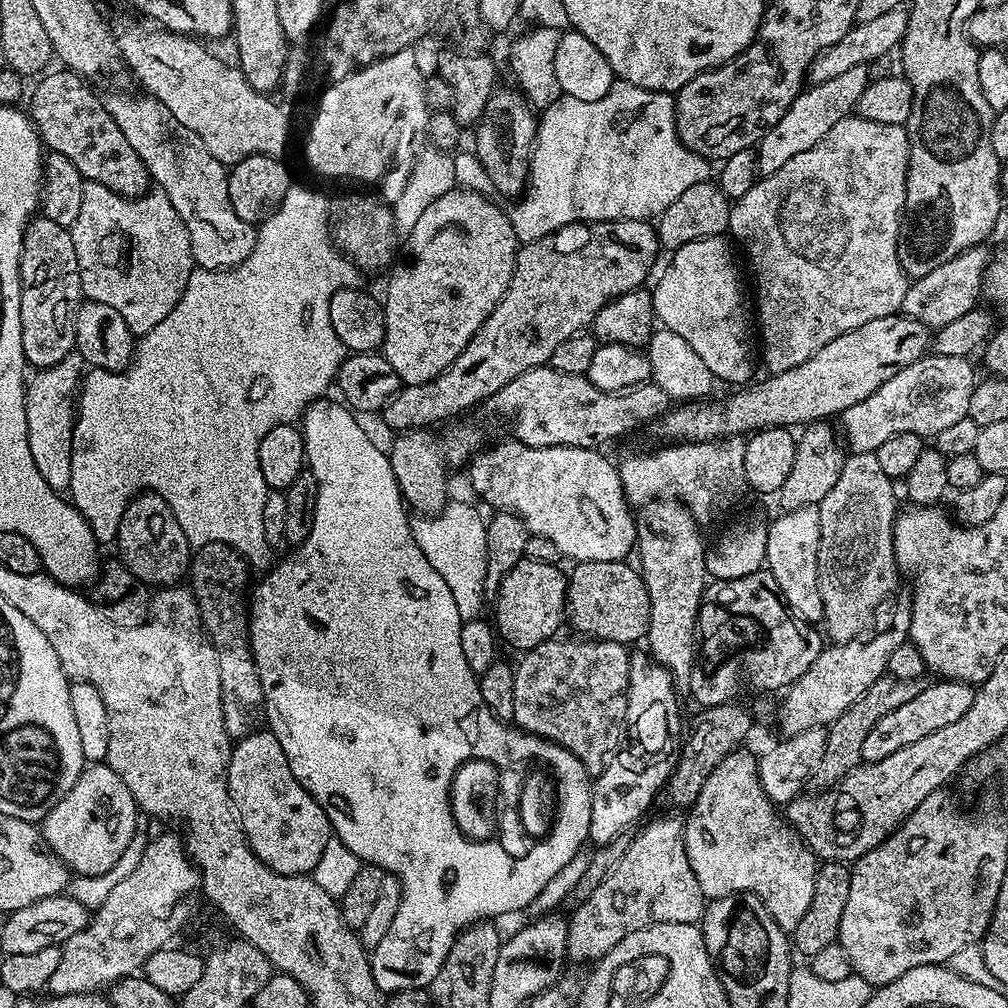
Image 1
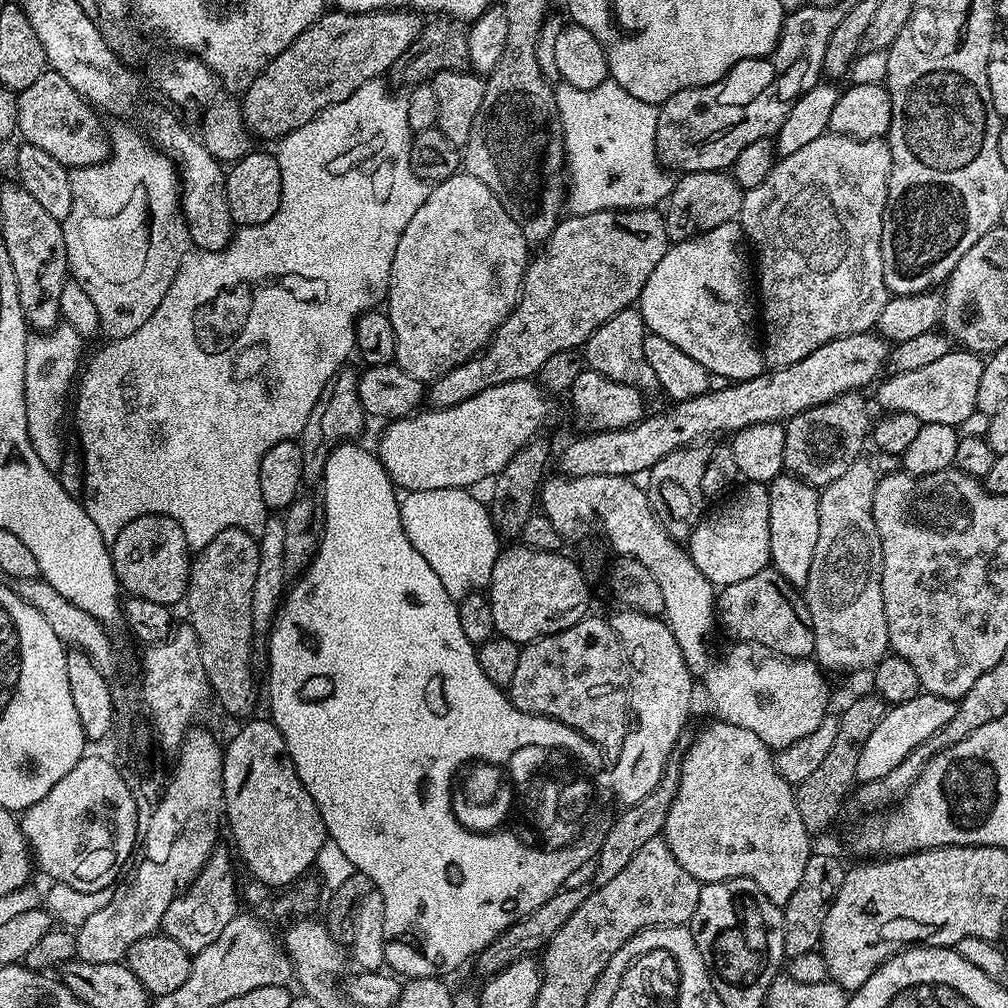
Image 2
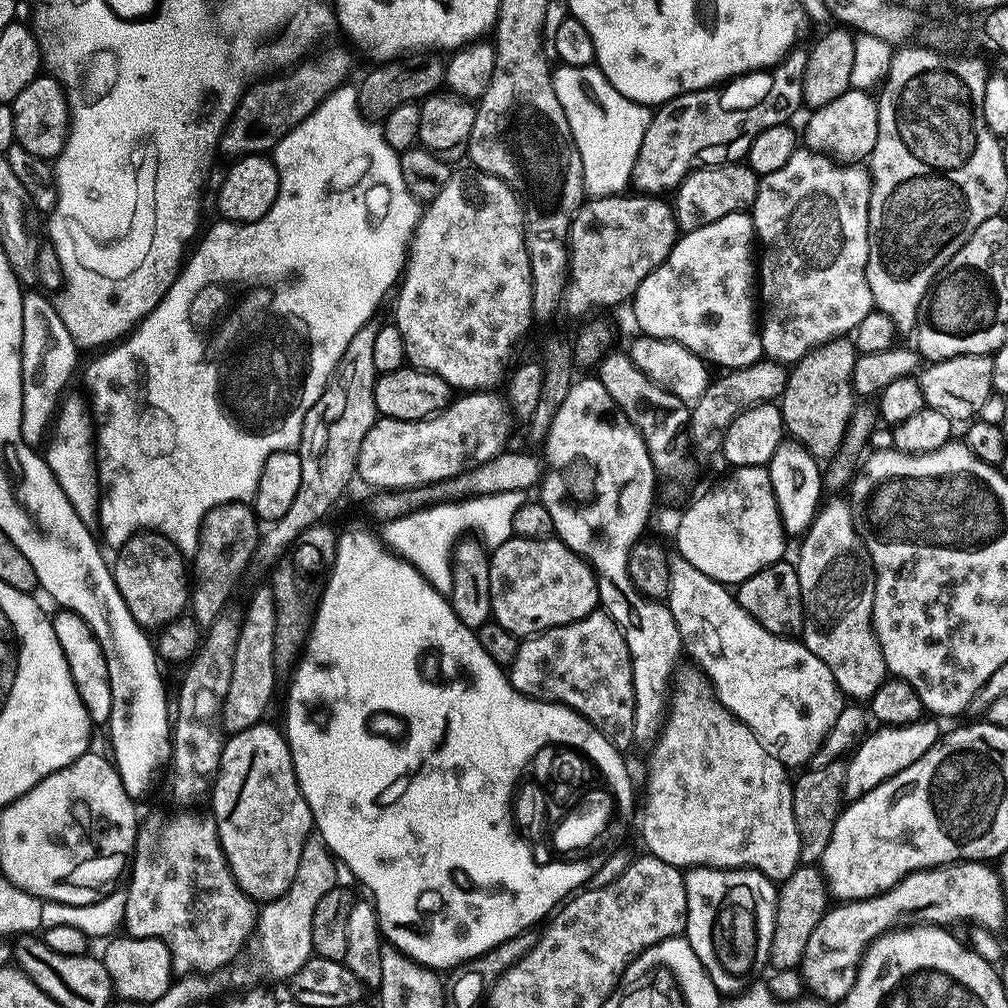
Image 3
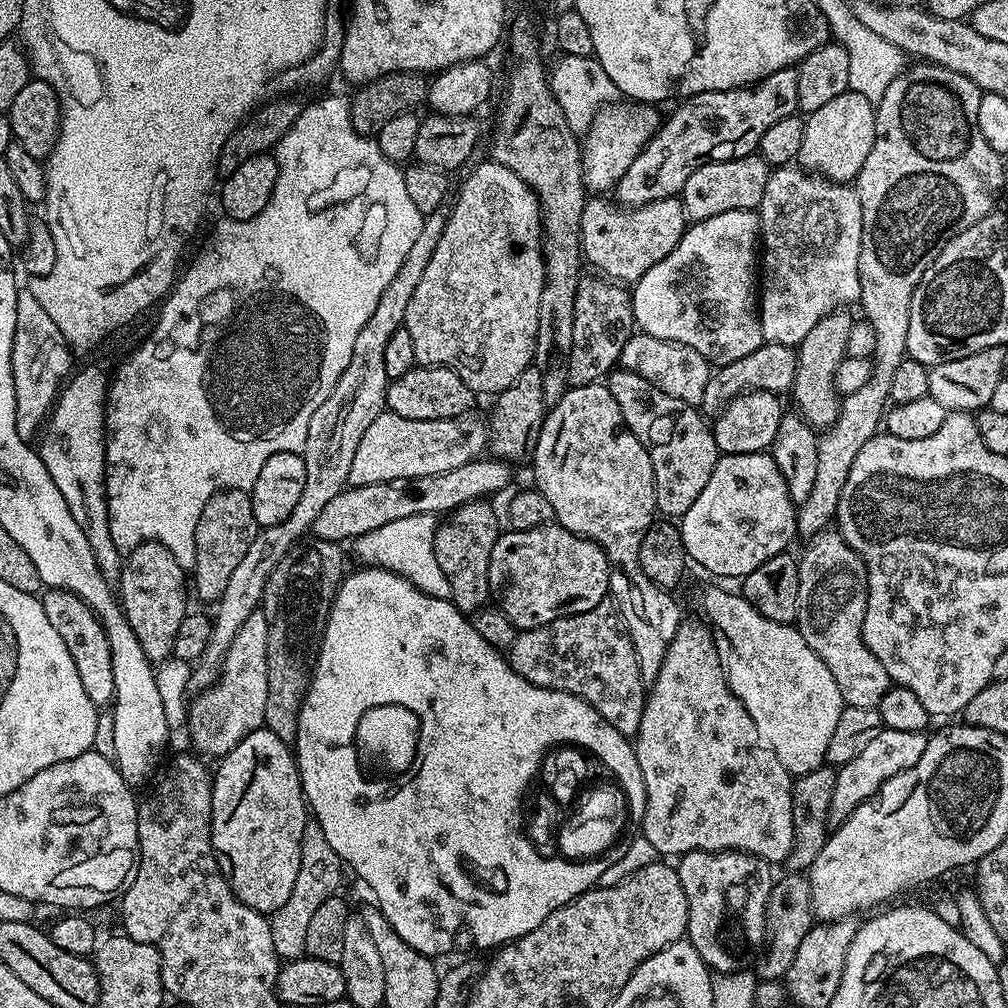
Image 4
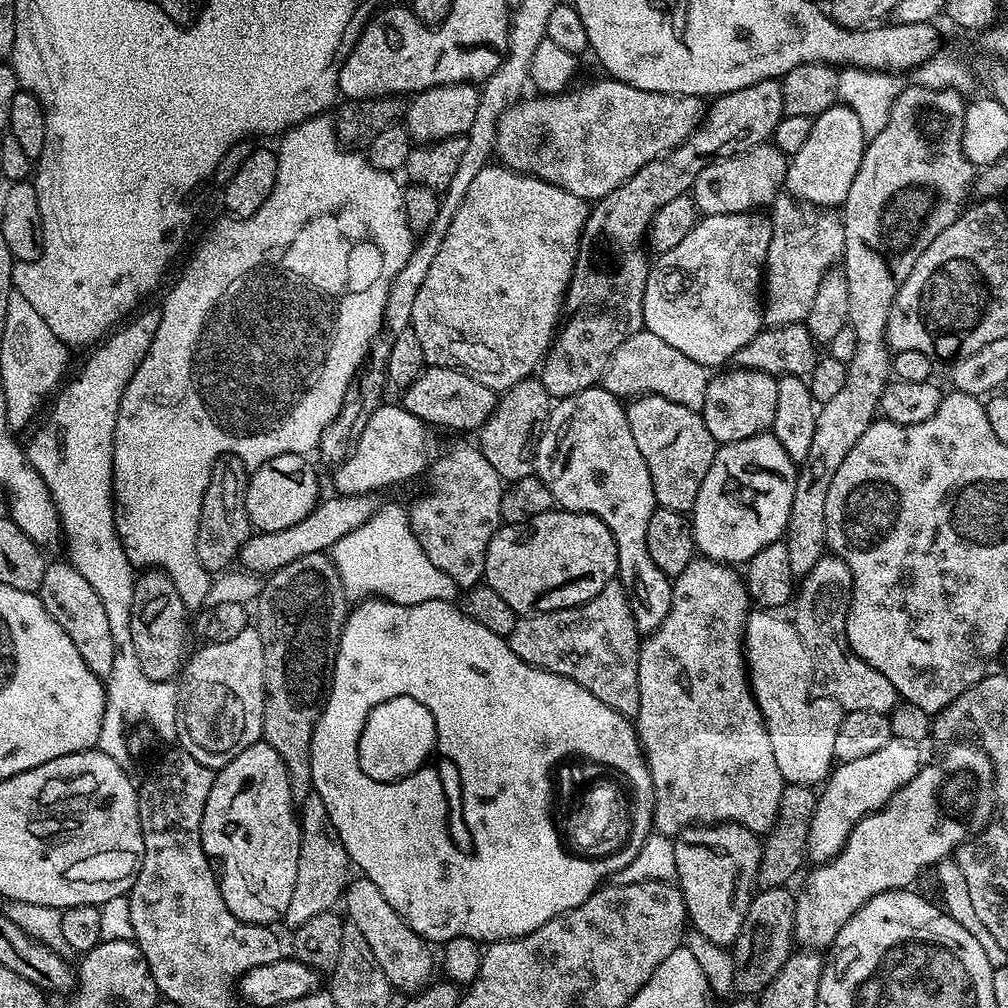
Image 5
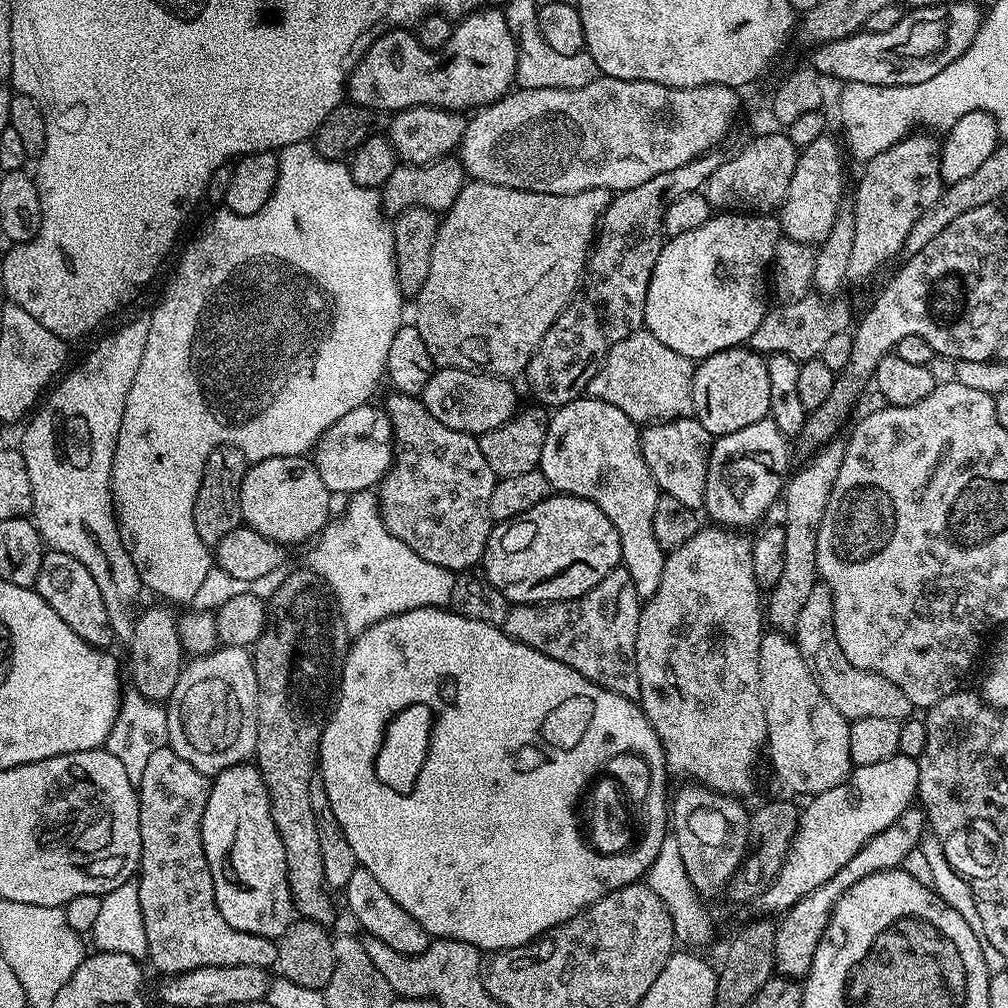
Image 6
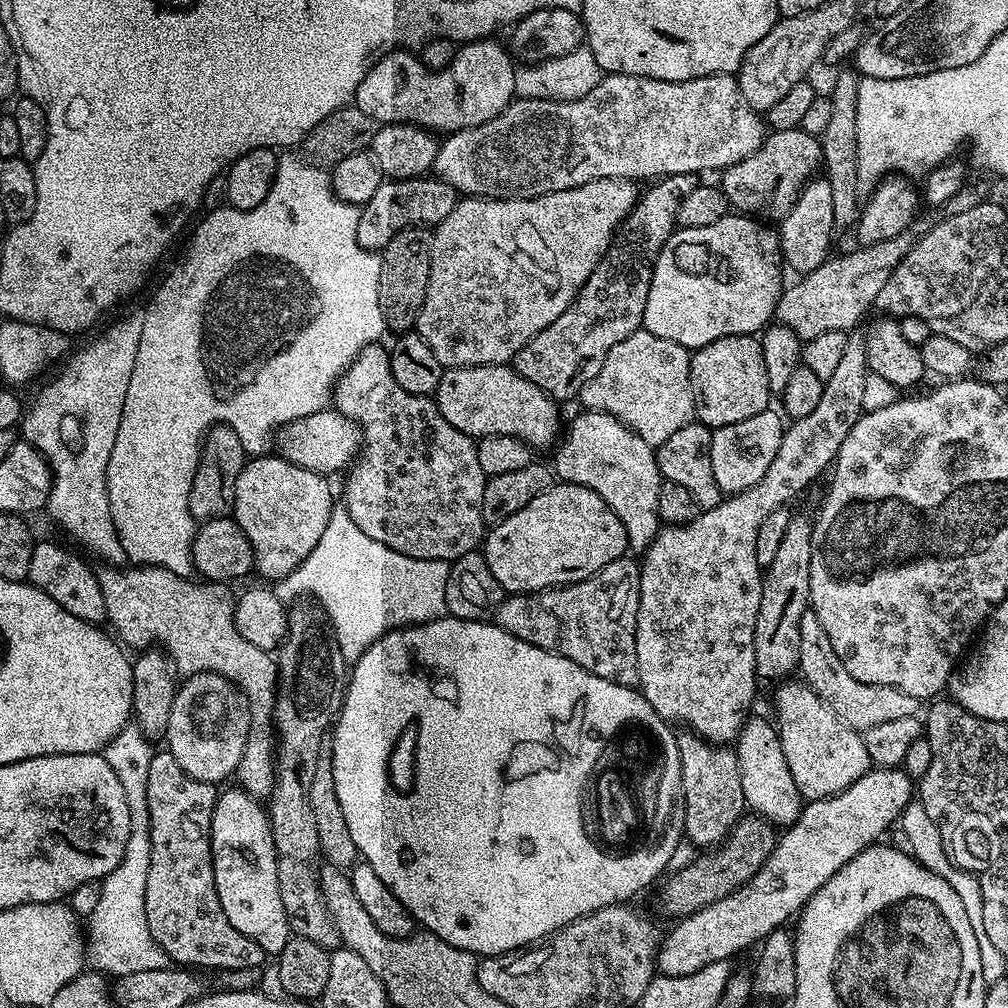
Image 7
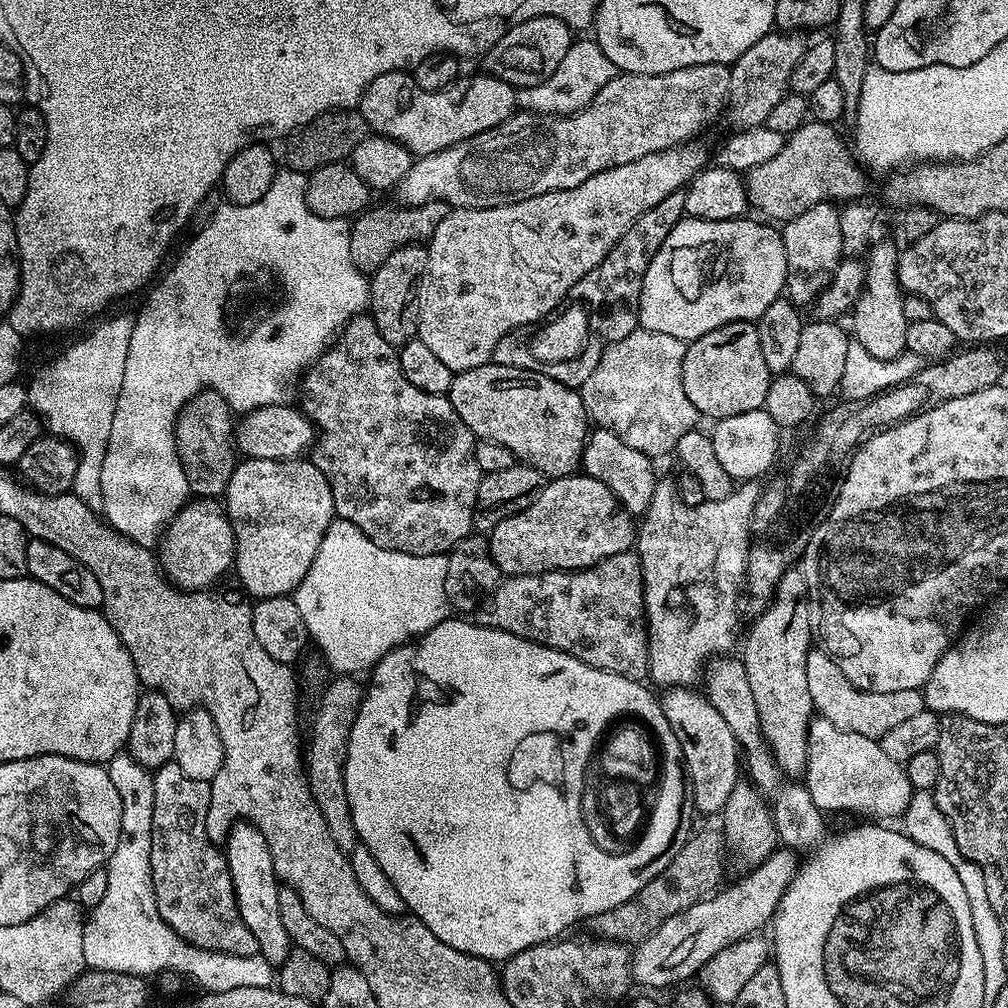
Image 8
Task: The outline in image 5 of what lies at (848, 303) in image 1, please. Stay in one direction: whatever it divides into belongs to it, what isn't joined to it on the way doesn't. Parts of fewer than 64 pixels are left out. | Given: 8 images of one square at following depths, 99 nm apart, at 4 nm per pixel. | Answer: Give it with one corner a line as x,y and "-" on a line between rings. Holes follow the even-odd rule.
781,194
770,205
772,233
768,263
762,277
764,324
781,328
807,321
818,282
844,258
844,221
831,208
817,208

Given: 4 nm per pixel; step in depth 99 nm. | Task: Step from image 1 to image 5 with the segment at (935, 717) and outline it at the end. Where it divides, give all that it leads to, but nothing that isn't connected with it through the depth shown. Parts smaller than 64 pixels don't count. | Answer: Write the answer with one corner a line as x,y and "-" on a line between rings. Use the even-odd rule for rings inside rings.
893,738
882,746
882,750
866,754
866,758
854,758
854,762
837,763
833,767
823,785
824,793
821,791
817,795
814,818
810,822
807,859
813,865
826,864
834,859
846,846
852,827
863,816
869,816
883,804
888,804
893,794
918,774
922,766
920,751
915,744

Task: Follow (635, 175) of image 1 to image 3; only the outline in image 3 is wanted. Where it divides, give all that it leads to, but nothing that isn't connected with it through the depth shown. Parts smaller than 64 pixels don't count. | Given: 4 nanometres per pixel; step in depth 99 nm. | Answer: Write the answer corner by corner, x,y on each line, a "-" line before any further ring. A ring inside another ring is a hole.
560,64
553,67
552,81
554,82
554,94
558,94
558,102
562,106
562,114
566,114
566,122
570,122
570,134
574,134
574,142
578,146
578,154
582,158
582,174
584,175
584,190
589,197
598,196
618,196
625,191
624,187
632,184
632,171
634,164
638,158
638,152
642,150
642,138
646,138
646,126
650,126
652,121
653,109
647,104
639,104
630,98
626,98
626,94
618,94
618,90
614,90
614,86
610,86
610,82
606,78
606,74
602,74
599,68
589,66
582,68
580,66
570,66
569,64

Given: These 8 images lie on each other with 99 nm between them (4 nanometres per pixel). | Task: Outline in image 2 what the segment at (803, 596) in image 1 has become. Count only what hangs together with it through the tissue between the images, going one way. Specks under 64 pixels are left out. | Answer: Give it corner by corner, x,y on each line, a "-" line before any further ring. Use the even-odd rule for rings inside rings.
781,474
767,485
770,502
770,564
782,578
789,580
797,590
803,589
810,574
810,562
814,562
814,546
818,546
818,510
820,492
791,474

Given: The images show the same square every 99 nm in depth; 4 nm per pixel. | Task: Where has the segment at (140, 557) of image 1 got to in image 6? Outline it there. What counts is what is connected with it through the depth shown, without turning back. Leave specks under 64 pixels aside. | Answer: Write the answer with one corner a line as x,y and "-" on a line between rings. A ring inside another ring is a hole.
148,608
135,617
128,644
128,668
132,671
131,685
146,698
166,702
178,686
178,674
186,663
186,653
180,641
177,613
168,608

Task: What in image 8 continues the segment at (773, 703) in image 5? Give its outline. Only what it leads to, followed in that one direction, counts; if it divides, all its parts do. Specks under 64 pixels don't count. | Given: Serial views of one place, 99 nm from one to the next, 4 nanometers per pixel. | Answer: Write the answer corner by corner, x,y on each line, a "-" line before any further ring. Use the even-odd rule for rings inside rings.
823,718
813,719
808,726
808,761
802,773
802,783
808,789
814,806
821,813
861,812
861,817
875,818
880,822
892,822
899,818
910,806
913,789
904,773
904,765
889,758
886,750
880,748
879,739
871,740
862,734
843,732
834,722

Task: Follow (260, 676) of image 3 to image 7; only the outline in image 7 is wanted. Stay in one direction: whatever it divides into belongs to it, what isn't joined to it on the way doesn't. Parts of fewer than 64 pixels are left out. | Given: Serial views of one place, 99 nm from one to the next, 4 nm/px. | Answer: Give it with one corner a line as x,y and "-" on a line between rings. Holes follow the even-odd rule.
199,672
196,676
189,676
177,687
176,697
174,698
174,706
170,709
170,722
168,723
168,731
166,733
166,751
174,754
174,758
178,758
178,766
182,766
182,770
186,770
186,774
190,774
190,778
198,778
198,782
206,782
213,786
219,785
219,780
224,780
235,773
236,768
240,765
242,754
246,750
246,738
248,737
248,705
244,703
244,698
240,694
239,688
233,686
225,676
219,676
213,672

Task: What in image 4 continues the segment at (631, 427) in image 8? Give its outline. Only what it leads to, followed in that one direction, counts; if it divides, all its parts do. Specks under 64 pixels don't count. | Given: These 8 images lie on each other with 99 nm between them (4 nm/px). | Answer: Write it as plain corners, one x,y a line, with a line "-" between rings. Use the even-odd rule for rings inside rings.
637,331
622,346
620,364
632,372
637,372
654,386
658,386
658,390
662,390
674,398
682,398
682,402
687,404
699,406
706,394
710,361
690,346
682,346
678,342
654,338
650,334

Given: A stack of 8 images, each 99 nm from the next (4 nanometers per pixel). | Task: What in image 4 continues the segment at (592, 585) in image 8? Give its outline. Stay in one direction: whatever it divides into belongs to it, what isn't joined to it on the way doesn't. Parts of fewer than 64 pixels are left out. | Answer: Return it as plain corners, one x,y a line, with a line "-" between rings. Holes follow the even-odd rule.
611,603
574,614
572,624
560,624
555,620
546,626
517,631
514,646
507,649
506,659
526,682
582,698
594,706
618,734
635,737
644,713
646,685
638,670
634,642

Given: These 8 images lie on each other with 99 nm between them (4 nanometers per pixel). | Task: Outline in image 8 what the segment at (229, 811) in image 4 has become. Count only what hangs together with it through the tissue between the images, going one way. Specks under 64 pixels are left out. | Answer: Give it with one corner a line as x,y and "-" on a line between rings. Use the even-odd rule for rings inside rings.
237,822
228,831
223,854
224,859
228,861
242,922
246,922
250,934
254,934
255,940
258,941
258,955
274,966
284,964
286,958
290,958
294,945
290,934
286,934
282,913
278,911
278,890
281,885
276,879
274,862
270,858
270,846
266,846
266,838
262,838
262,834
254,825

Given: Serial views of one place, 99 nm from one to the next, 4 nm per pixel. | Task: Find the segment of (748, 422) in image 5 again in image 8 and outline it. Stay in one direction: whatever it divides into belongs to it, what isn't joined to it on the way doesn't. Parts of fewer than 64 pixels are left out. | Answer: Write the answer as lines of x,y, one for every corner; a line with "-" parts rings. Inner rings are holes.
750,320
730,322
726,326
718,326
718,330
710,330
710,334
702,334
702,338
691,341
685,347
682,362
682,386
686,390
686,398
694,402
697,413
701,417
709,416
712,422
722,418
730,418
734,414
746,414
750,410
763,408
766,390
770,386
773,373
766,366
766,358
762,358
762,345
758,343
758,330

